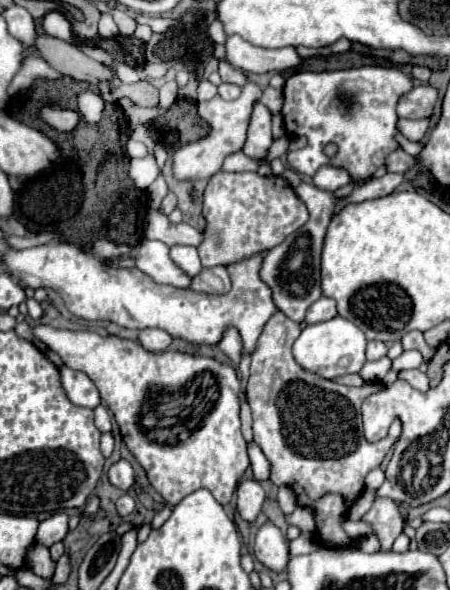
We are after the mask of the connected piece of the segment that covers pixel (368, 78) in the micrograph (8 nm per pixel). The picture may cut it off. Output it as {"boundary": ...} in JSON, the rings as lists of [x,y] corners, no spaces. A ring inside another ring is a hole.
{"boundary":[[[364,65],[364,67],[352,67],[344,71],[324,71],[324,73],[304,71],[304,73],[290,75],[284,87],[284,107],[282,107],[284,127],[288,135],[292,137],[304,135],[308,139],[306,147],[288,151],[290,167],[302,175],[314,175],[322,165],[342,167],[350,173],[352,179],[364,179],[372,175],[378,167],[384,165],[384,159],[388,157],[388,153],[400,147],[394,139],[394,135],[398,133],[396,103],[412,87],[414,87],[412,79],[406,73],[402,73],[398,67],[378,67],[378,65]],[[328,143],[334,143],[338,147],[338,153],[334,157],[324,155],[324,147]]]}

